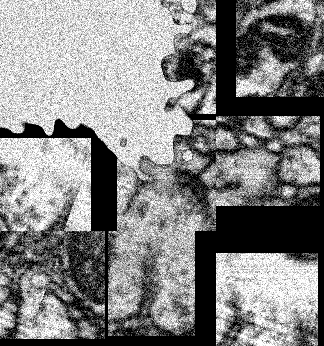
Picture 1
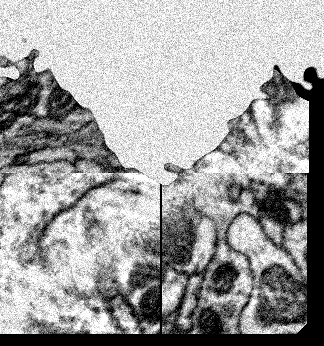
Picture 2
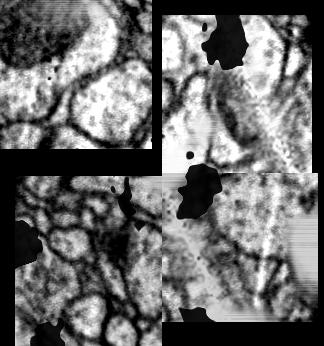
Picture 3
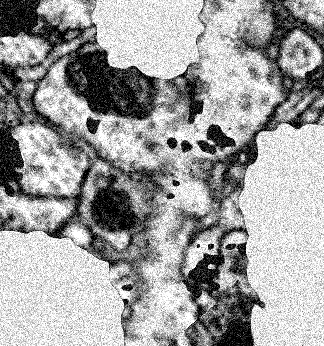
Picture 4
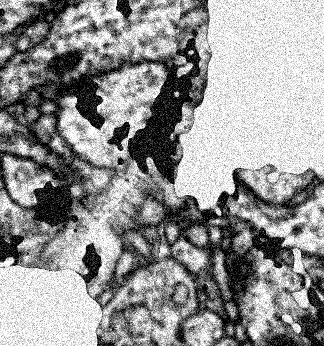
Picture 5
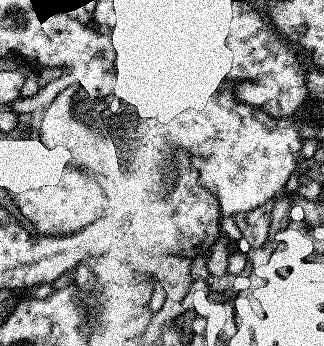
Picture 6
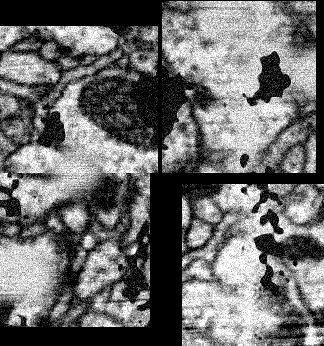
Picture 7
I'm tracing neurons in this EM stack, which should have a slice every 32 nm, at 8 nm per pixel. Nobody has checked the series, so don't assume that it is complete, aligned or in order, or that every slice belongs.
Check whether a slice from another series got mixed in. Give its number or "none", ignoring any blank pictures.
2

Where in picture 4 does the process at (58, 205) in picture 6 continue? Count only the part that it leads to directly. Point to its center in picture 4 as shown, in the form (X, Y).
(45, 164)

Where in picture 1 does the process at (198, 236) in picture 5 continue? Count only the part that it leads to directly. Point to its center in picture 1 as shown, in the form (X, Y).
(219, 170)

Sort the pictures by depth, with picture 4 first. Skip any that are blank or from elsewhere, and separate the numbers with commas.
4, 7, 1, 6, 3, 5

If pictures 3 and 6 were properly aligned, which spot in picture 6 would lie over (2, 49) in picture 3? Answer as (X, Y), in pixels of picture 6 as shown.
(174, 182)

